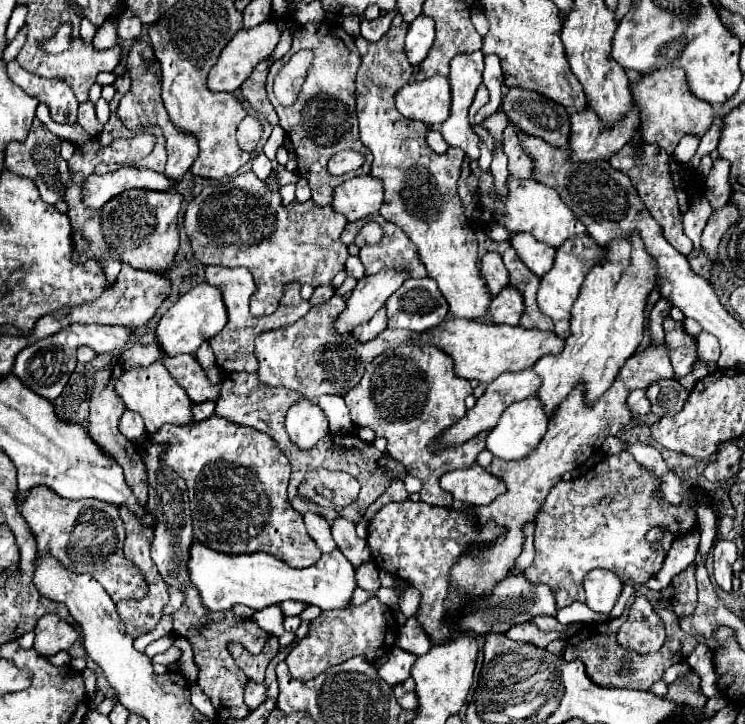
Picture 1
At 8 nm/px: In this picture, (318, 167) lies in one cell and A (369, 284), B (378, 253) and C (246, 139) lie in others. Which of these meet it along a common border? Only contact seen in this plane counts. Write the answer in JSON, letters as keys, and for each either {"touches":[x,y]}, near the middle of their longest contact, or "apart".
{"A":"apart","B":"apart","C":"apart"}

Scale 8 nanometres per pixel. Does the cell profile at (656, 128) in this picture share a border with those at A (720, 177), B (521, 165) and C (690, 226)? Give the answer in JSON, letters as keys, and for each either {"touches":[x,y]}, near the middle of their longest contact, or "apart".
{"A":"apart","B":"apart","C":"apart"}

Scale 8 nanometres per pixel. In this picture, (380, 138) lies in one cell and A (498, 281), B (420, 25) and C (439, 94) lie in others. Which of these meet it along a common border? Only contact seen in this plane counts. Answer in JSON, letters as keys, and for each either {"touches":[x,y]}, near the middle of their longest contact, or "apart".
{"A":{"touches":[484,280]},"B":{"touches":[404,46]},"C":{"touches":[401,113]}}

